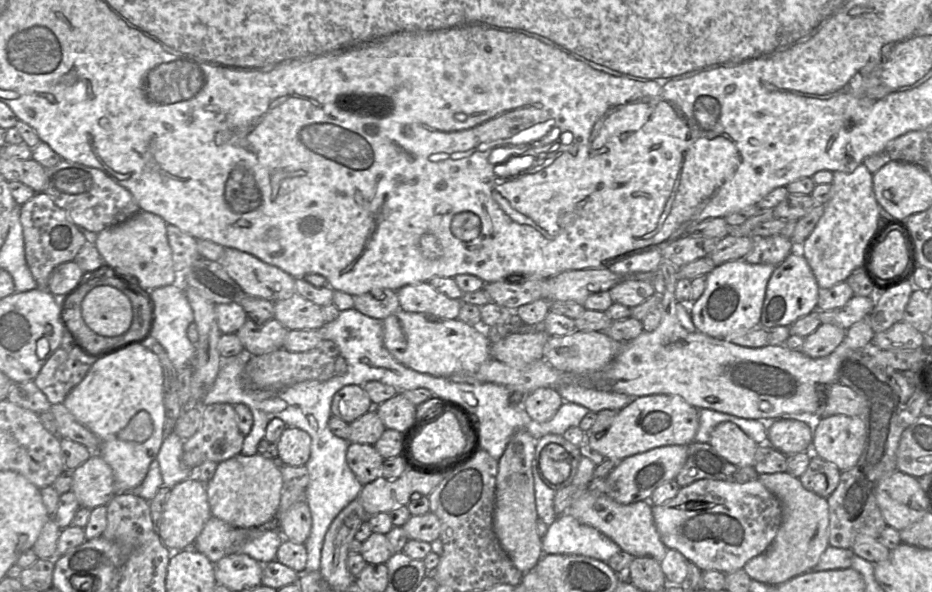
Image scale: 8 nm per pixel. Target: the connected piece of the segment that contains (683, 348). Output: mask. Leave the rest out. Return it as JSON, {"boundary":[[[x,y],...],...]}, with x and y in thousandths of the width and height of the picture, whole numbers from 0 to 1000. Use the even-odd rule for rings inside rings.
{"boundary":[[[710,439],[706,453],[715,483],[709,507],[710,541],[707,551],[700,561],[690,559],[668,581],[661,603],[643,627],[605,628],[585,606],[562,620],[548,620],[526,605],[509,632],[482,640],[536,649],[547,660],[558,660],[565,667],[577,655],[599,659],[609,650],[678,671],[727,667],[748,691],[764,691],[799,708],[837,708],[844,703],[873,706],[880,684],[885,679],[886,654],[899,645],[899,627],[905,606],[914,593],[936,578],[938,569],[932,534],[929,534],[909,557],[905,576],[892,598],[870,605],[861,593],[848,591],[842,583],[804,588],[749,561],[739,563],[725,532],[727,454],[716,439]]]}

